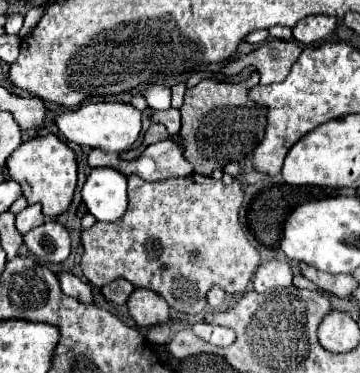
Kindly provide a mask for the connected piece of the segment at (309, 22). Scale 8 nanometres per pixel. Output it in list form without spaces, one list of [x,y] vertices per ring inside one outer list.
[[[307,16],[293,28],[293,38],[303,44],[319,44],[337,30],[335,16]]]

